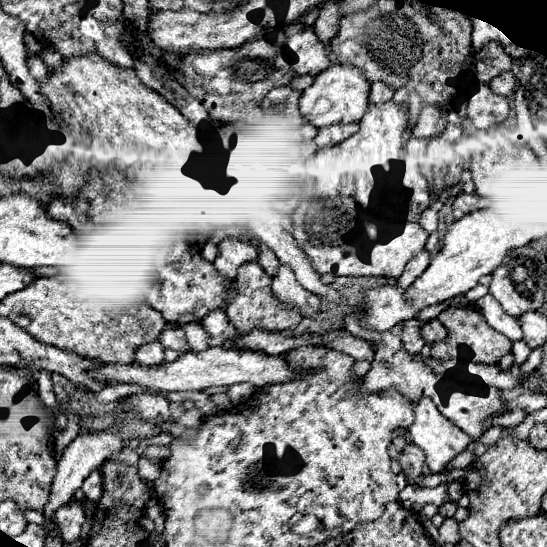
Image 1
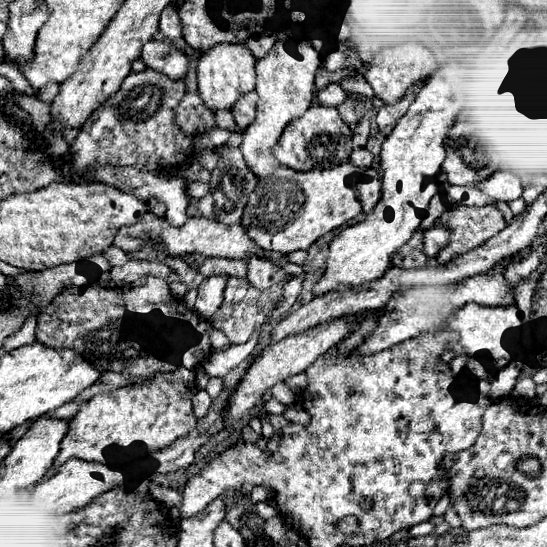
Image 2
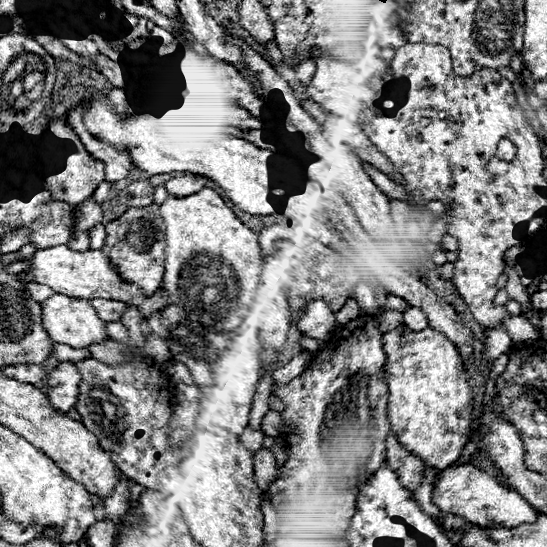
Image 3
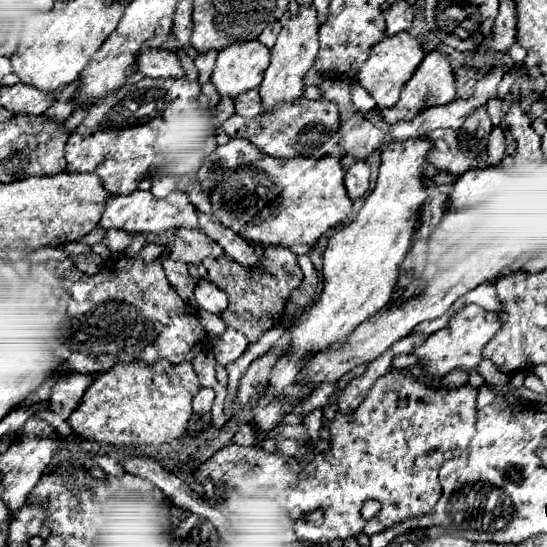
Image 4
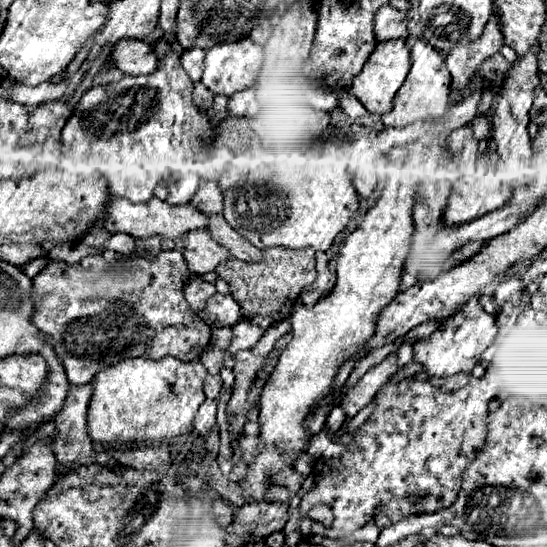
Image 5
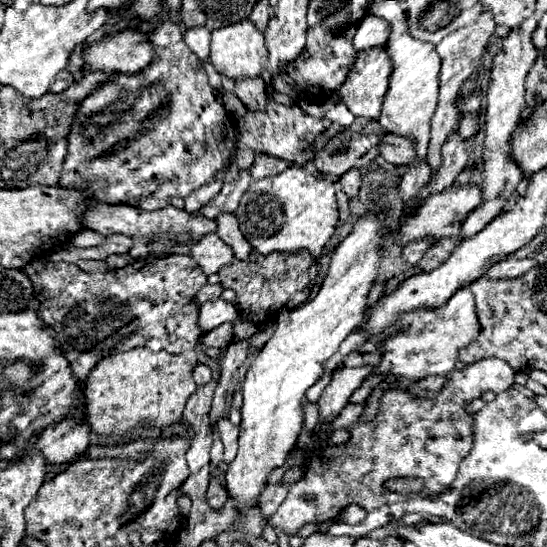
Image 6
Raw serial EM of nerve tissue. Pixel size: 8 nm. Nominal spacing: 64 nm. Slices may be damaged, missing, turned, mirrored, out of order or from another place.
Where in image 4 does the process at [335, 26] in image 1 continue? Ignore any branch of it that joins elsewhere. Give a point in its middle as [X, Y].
[183, 26]

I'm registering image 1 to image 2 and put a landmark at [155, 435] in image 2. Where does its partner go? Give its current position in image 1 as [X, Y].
[86, 338]

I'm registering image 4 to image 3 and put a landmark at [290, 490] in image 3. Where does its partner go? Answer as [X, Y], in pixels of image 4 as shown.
[59, 280]

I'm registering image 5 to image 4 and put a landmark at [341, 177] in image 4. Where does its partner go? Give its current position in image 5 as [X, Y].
[353, 177]

